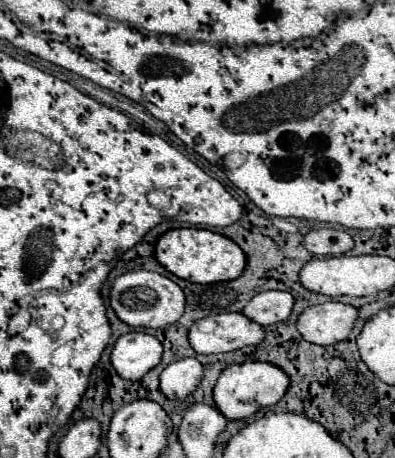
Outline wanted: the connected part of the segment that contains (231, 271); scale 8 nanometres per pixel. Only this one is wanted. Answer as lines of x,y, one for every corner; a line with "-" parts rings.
181,227
181,229
165,231
157,239
155,255
157,261
167,271
177,275
179,279
193,281
193,283
217,283
217,281
235,279
243,273
245,267
245,253
237,243
233,243
225,235
201,227

